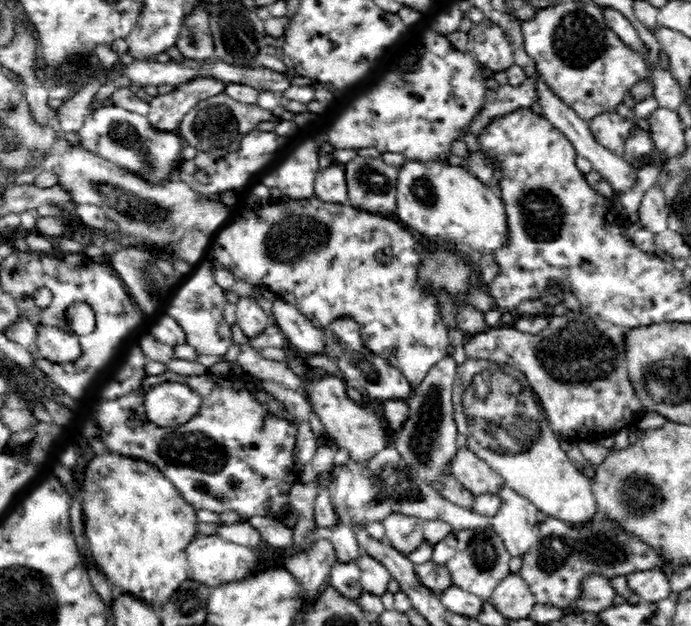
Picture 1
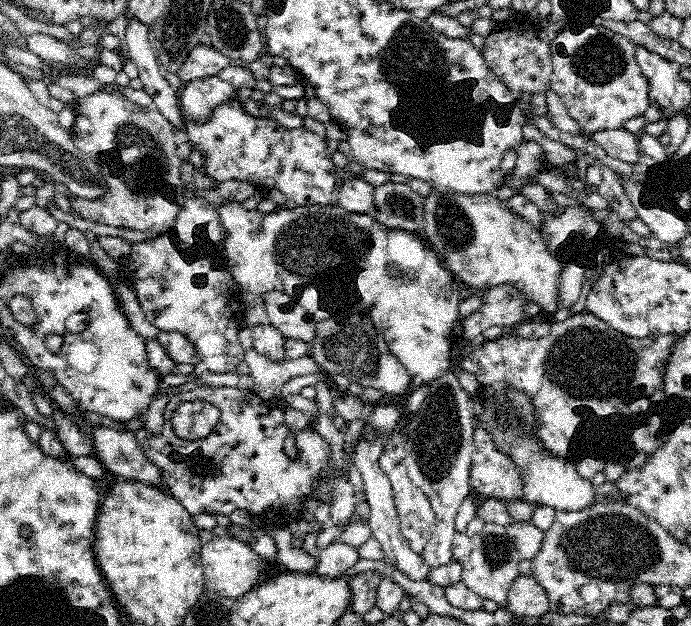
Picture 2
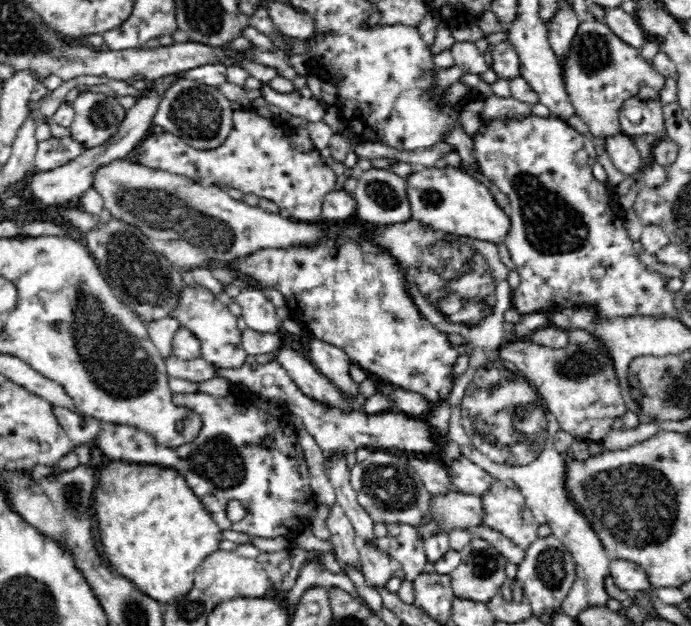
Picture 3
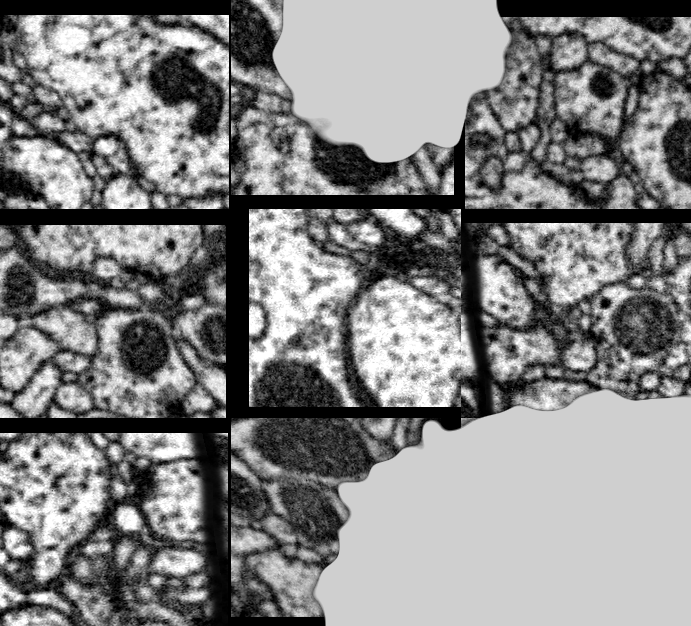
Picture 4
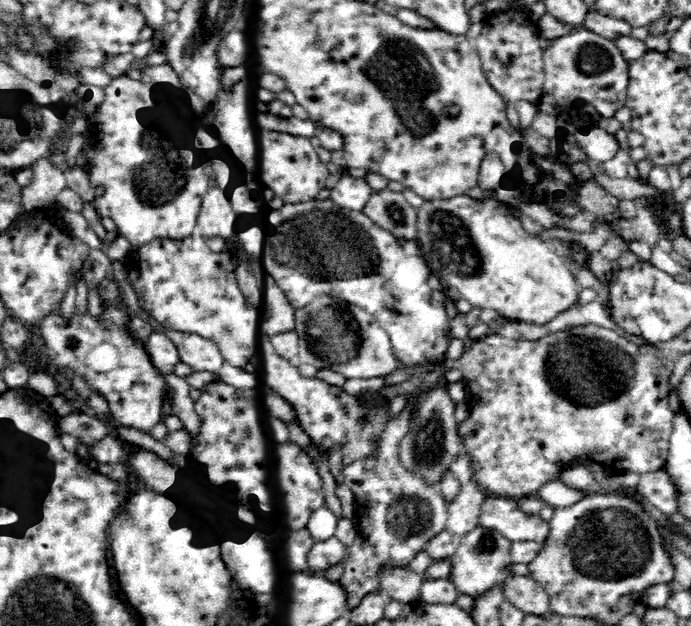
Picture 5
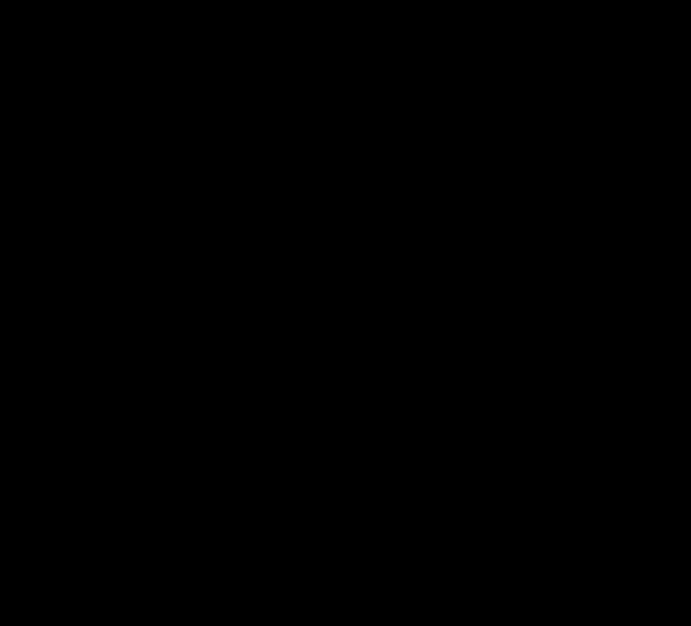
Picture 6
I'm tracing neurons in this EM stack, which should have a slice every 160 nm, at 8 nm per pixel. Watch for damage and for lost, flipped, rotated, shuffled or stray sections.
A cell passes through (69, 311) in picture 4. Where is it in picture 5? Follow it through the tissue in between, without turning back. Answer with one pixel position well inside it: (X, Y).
(500, 514)

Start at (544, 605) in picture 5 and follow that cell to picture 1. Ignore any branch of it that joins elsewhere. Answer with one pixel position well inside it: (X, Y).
(512, 599)

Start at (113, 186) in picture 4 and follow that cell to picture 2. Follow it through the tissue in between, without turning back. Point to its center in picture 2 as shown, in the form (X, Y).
(358, 195)

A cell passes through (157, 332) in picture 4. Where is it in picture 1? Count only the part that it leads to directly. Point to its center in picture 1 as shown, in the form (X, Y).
(554, 568)

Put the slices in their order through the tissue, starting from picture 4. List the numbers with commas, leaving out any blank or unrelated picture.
4, 5, 2, 1, 3

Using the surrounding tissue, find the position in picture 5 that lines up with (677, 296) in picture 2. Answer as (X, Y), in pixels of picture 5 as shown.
(671, 296)

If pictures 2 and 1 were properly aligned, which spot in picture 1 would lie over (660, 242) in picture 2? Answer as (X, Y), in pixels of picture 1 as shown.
(650, 233)

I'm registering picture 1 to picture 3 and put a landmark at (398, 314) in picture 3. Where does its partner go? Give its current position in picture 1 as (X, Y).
(386, 303)

